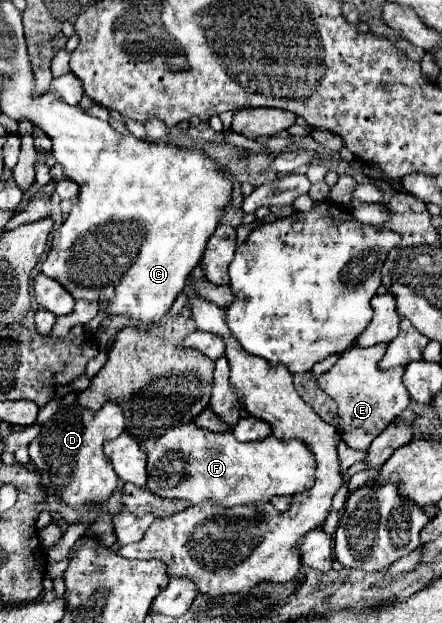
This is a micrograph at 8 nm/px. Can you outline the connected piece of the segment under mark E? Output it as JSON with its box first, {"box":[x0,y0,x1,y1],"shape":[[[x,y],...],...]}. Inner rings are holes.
{"box":[318,344,408,450],"shape":[[[376,344],[370,348],[352,348],[342,354],[342,358],[332,366],[332,370],[318,376],[318,386],[338,404],[338,428],[342,440],[352,446],[366,450],[372,440],[408,406],[408,390],[404,390],[404,366],[392,370],[380,370],[378,362],[386,352],[386,344]]]}

